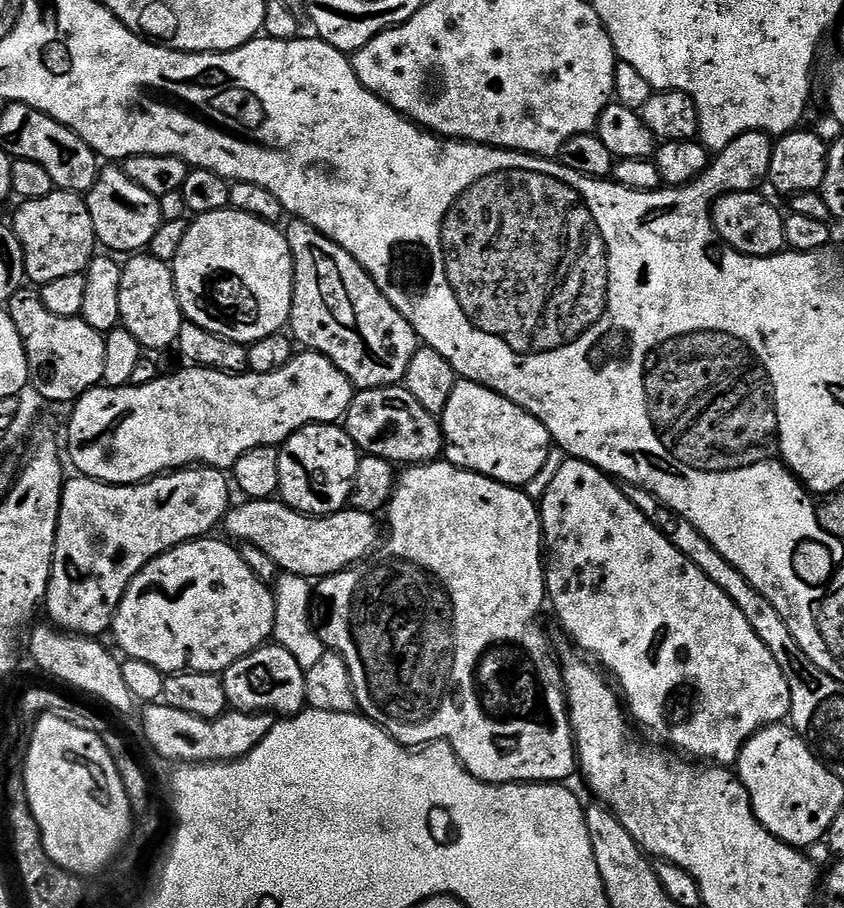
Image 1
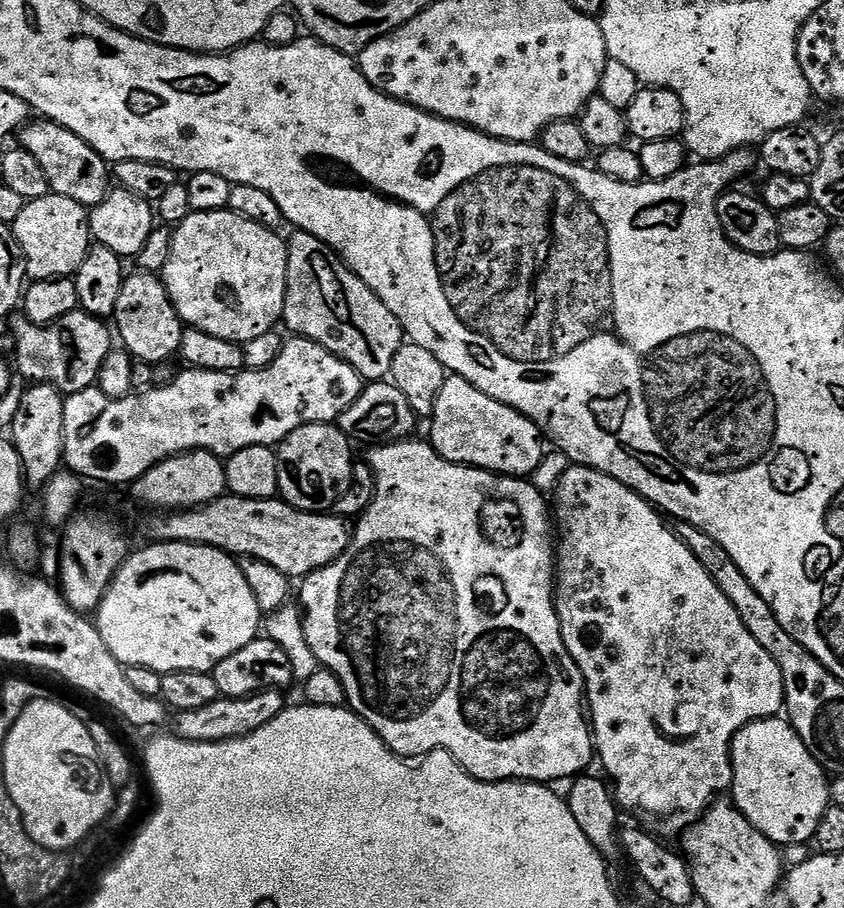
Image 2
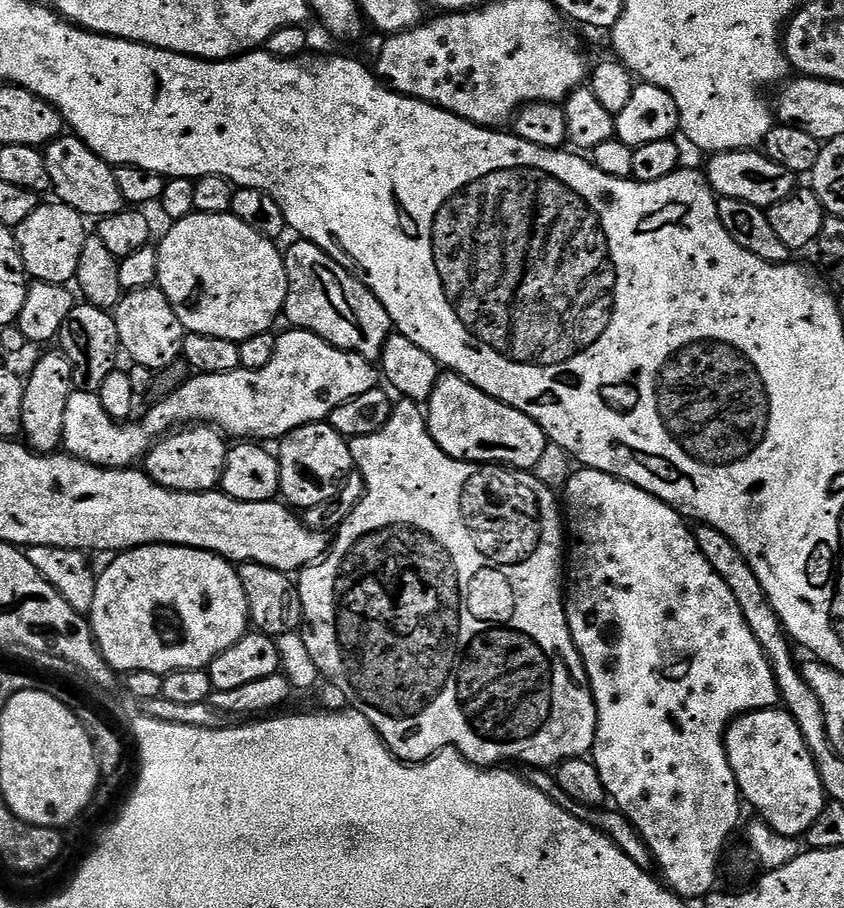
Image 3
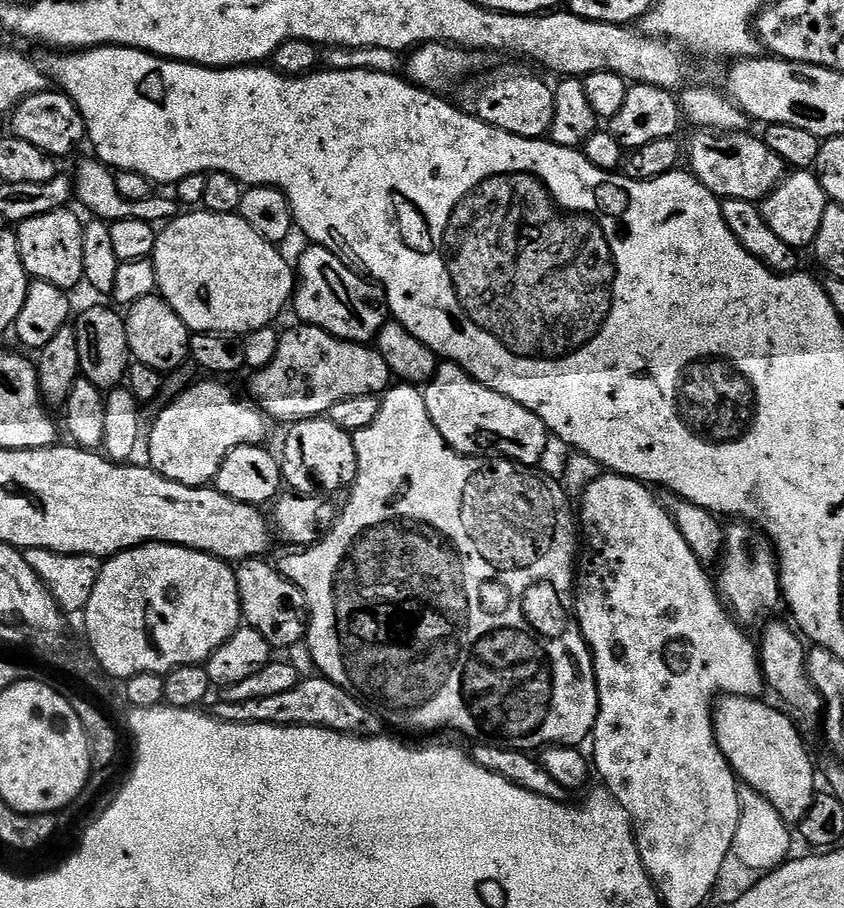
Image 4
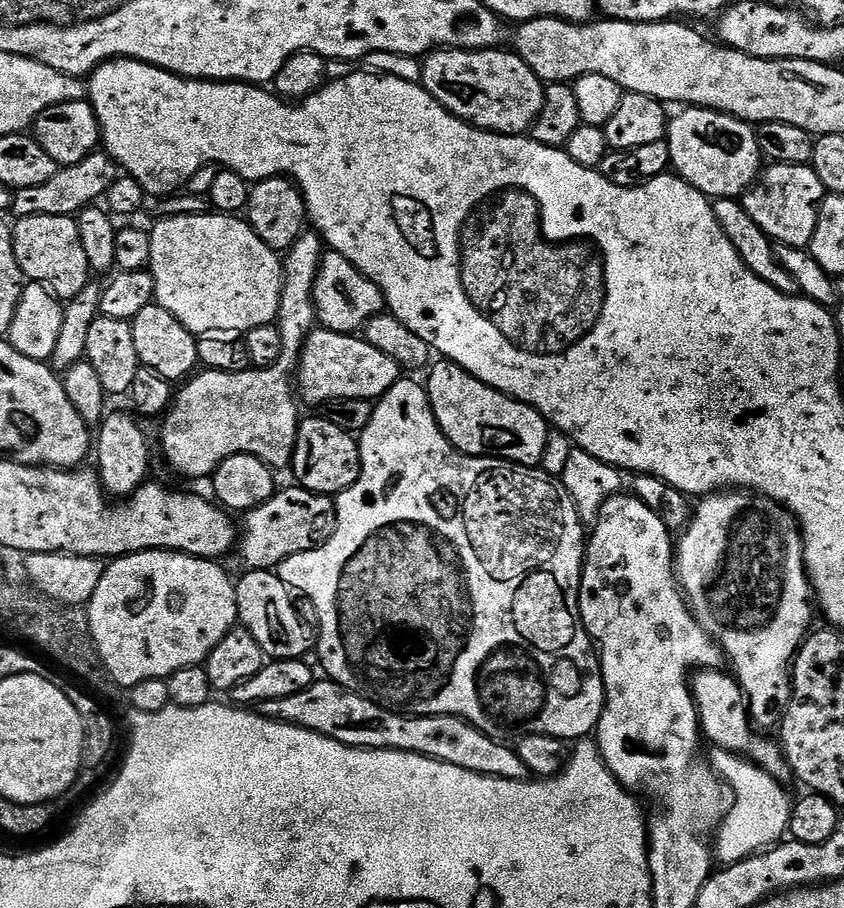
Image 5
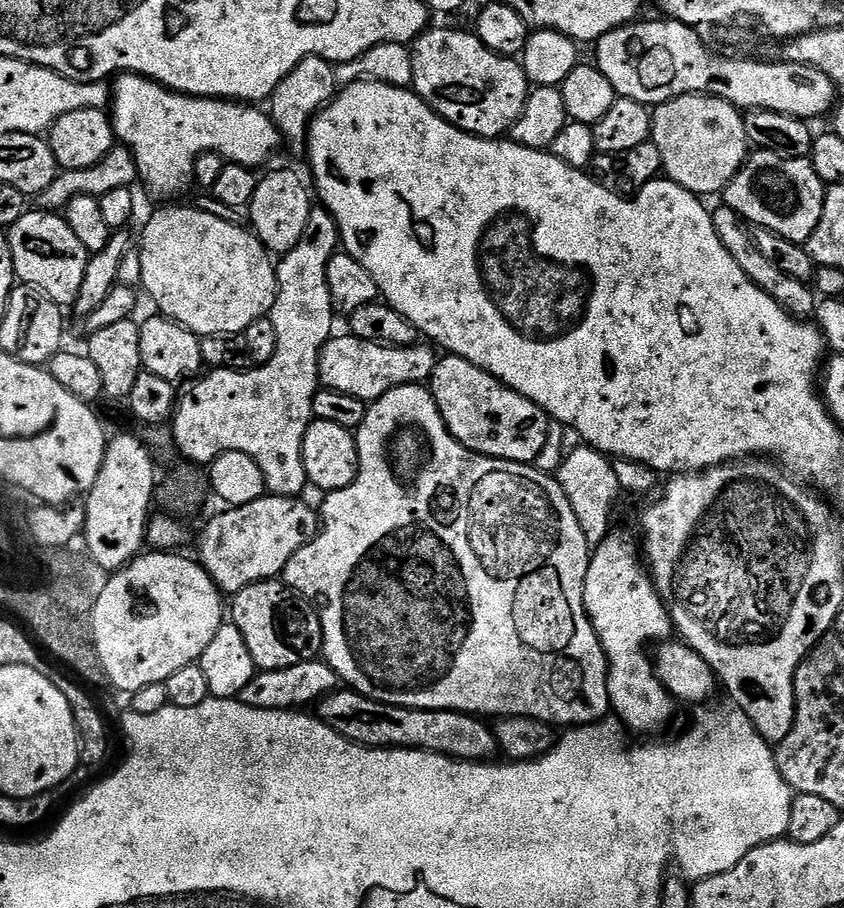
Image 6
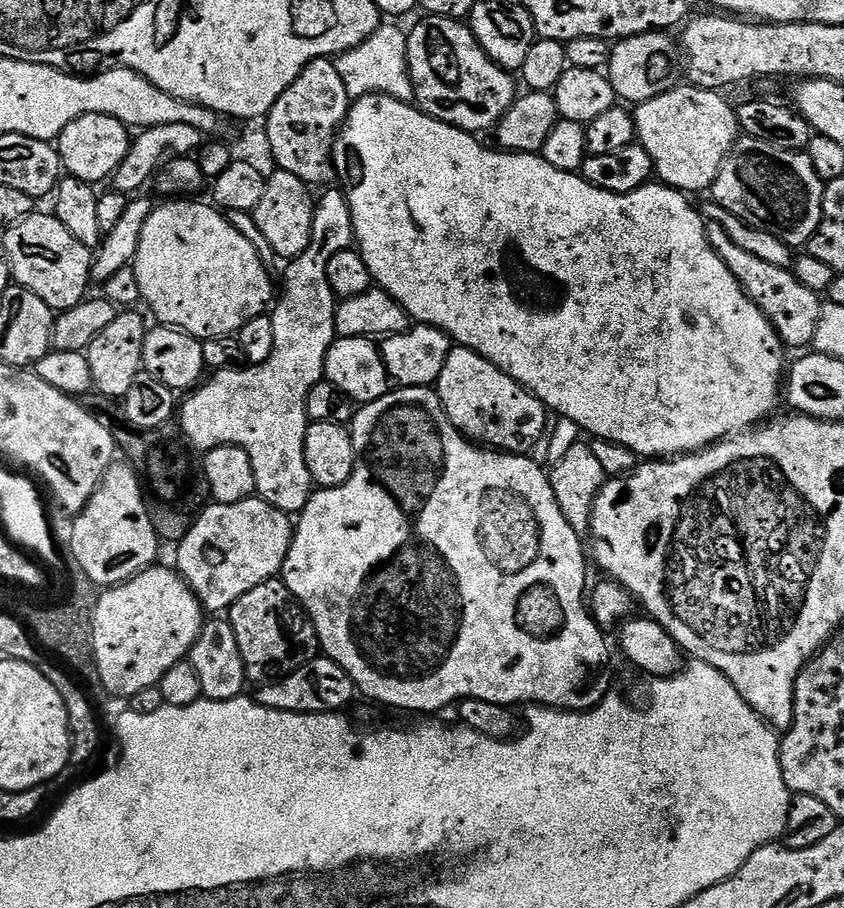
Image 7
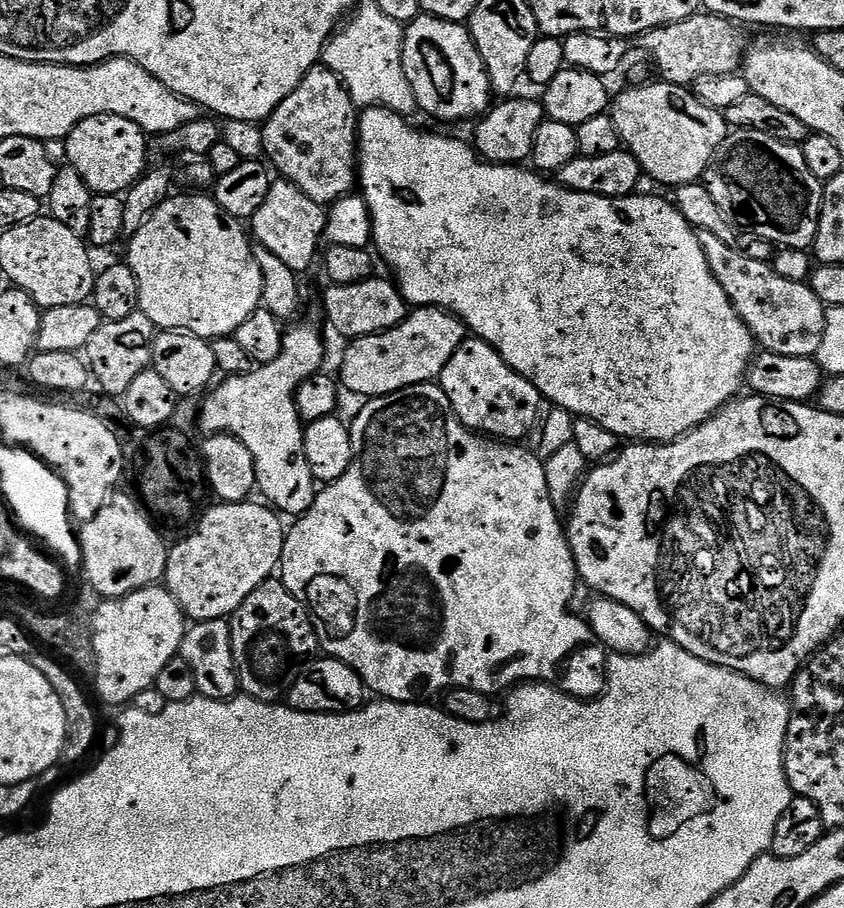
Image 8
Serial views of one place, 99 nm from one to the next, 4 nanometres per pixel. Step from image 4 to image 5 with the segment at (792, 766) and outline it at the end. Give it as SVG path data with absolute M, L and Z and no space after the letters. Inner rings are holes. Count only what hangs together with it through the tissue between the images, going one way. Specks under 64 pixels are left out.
M706 668L697 671L690 680L692 699L696 702L696 712L700 716L701 733L725 752L743 754L752 763L765 768L773 776L783 777L786 772L784 750L775 739L767 740L767 735L757 734L750 723L748 706L744 698L744 691L735 675L715 668ZM728 675L728 676L727 676ZM753 732L753 733L752 733ZM760 735L760 736L755 736Z

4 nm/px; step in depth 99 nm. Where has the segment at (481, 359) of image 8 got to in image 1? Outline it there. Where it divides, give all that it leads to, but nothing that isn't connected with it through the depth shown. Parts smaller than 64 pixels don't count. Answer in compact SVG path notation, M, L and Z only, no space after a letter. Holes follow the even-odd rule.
M457 379L446 410L439 417L440 429L444 435L443 459L456 468L465 468L467 472L477 472L486 478L494 478L503 484L523 486L542 470L548 457L548 449L553 447L552 435L526 410L510 402L502 394L490 390L473 380Z

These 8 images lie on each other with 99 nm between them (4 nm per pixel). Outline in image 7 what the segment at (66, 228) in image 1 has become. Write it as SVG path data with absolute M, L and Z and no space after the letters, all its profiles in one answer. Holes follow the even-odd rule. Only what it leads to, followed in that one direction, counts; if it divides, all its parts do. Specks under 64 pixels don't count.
M55 214L27 216L21 224L3 233L2 251L8 255L11 279L19 287L30 290L59 314L78 306L89 295L88 284L92 280L93 249L82 246Z

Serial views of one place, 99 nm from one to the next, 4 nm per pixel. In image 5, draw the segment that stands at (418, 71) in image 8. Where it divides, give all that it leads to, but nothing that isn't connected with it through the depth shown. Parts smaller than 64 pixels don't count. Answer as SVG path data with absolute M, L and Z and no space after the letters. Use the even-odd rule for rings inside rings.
M499 47L483 48L482 50L466 50L465 48L441 48L434 52L429 52L422 60L422 83L426 91L436 99L448 112L457 116L459 120L465 120L467 124L471 124L474 128L483 128L485 132L496 132L499 136L522 136L531 129L532 123L538 118L538 114L542 114L542 106L544 105L545 81L538 78L538 74L534 74L534 70L530 70L530 66L526 66L526 62L522 57L516 55L515 51L500 52Z

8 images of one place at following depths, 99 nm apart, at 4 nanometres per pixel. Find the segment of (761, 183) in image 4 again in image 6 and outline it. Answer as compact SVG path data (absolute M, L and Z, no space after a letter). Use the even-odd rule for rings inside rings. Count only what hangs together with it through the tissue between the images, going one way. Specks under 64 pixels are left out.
M689 94L655 105L650 143L662 154L663 175L701 198L723 193L750 155L741 109L717 96Z

